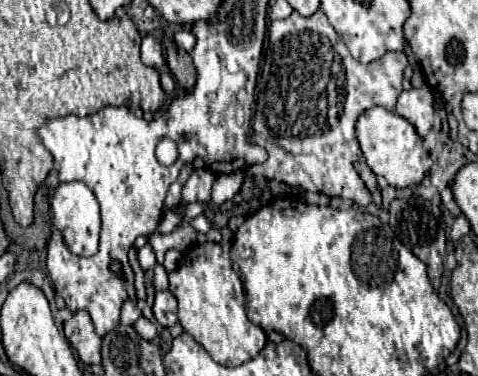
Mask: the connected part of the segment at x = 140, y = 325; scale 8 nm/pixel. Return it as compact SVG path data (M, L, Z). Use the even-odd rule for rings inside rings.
M140 317L140 319L134 323L134 329L138 331L138 335L140 335L142 339L152 341L152 339L156 337L156 327L154 327L154 323L148 321L146 317Z

